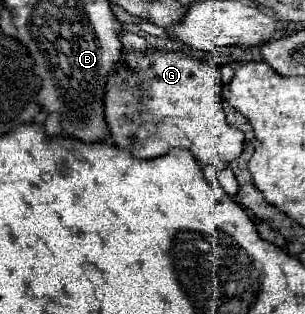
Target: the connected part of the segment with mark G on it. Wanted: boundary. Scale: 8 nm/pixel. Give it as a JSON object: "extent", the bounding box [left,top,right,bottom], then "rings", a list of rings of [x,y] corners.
{"extent":[105,50,243,166],"rings":[[[151,50],[147,54],[127,54],[117,66],[117,74],[109,78],[105,94],[105,120],[111,130],[111,138],[119,148],[127,148],[139,160],[151,160],[165,156],[171,148],[189,150],[199,164],[229,166],[243,152],[243,132],[225,122],[221,106],[221,78],[219,68],[207,66],[183,52]]]}

